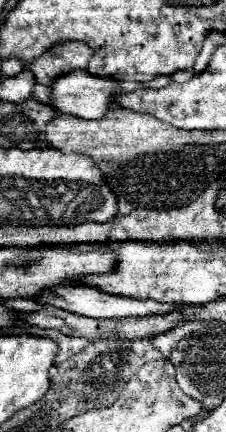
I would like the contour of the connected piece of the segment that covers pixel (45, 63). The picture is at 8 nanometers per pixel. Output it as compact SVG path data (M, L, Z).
M66 41L66 43L54 45L52 49L48 49L48 53L32 61L28 69L36 77L36 83L50 87L58 75L70 73L74 69L86 69L90 57L92 57L92 49L88 45Z

